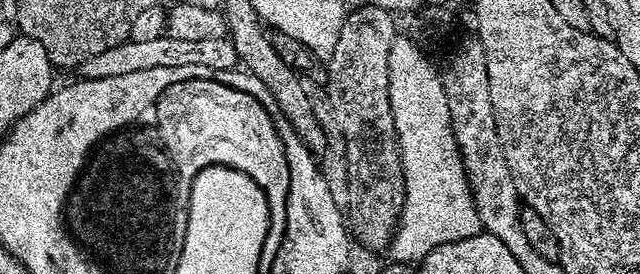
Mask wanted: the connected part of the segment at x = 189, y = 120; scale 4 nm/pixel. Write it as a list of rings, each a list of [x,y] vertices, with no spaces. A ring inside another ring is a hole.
[[[178,82],[170,85],[169,88],[159,90],[153,99],[154,106],[155,122],[159,125],[157,134],[163,139],[164,146],[168,146],[171,140],[175,132],[175,124],[177,128],[181,128],[181,136],[194,136],[204,142],[210,141],[211,130],[223,130],[222,169],[246,174],[252,182],[258,184],[267,202],[267,210],[272,216],[272,220],[267,222],[267,233],[274,236],[285,220],[285,200],[289,192],[289,164],[284,159],[285,148],[273,128],[273,120],[269,120],[265,108],[261,108],[261,100],[257,100],[252,94],[246,94],[244,90],[229,88],[225,84],[216,82]]]

